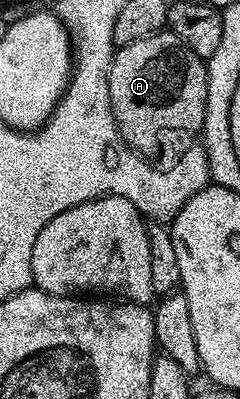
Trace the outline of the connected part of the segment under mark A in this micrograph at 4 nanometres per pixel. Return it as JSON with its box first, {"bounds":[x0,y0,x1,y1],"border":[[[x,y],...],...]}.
{"bounds":[108,28,208,156],"border":[[[167,28],[154,34],[121,45],[113,53],[108,83],[110,104],[116,117],[116,126],[124,137],[124,143],[141,156],[152,156],[160,142],[167,138],[180,138],[183,134],[199,135],[206,116],[206,80],[208,67],[181,38]]]}

